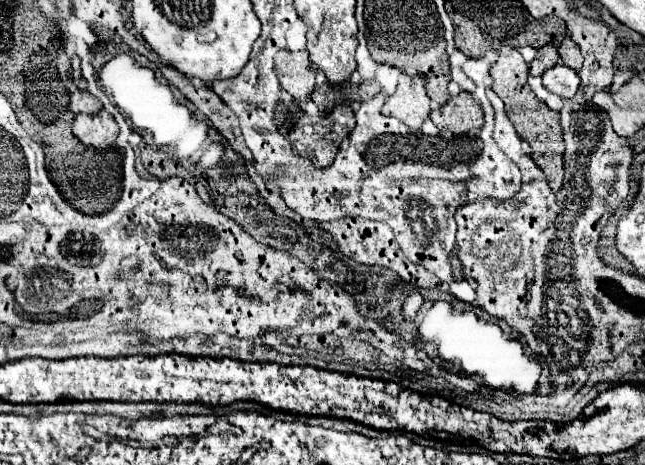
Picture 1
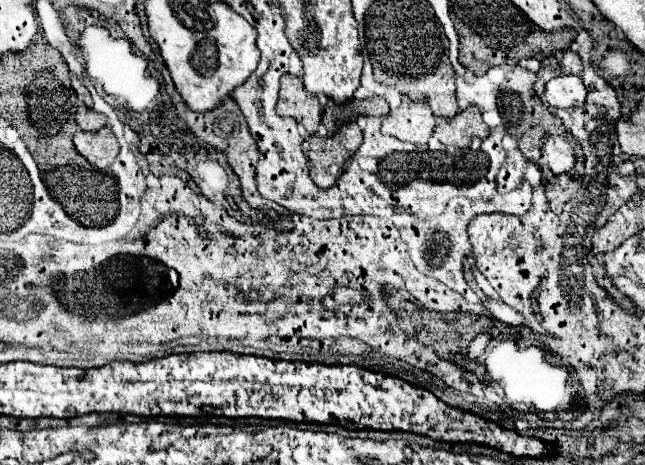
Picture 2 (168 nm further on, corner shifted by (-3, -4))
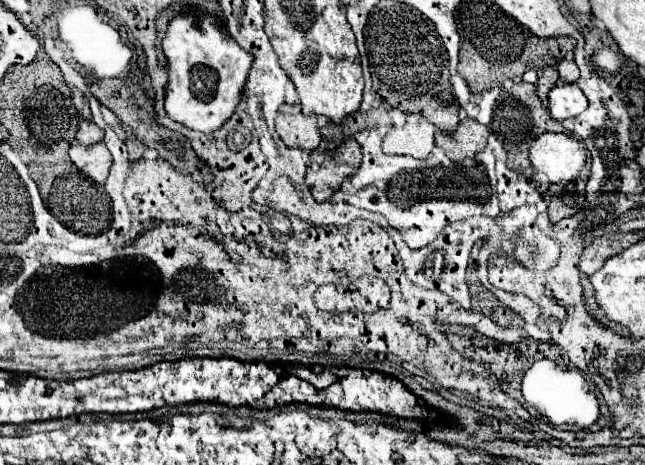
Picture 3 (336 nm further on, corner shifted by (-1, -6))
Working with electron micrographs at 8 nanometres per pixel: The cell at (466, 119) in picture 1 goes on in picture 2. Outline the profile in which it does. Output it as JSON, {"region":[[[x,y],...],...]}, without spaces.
{"region":[[[468,106],[454,118],[442,118],[434,128],[434,136],[444,146],[456,146],[456,148],[466,148],[470,146],[470,140],[474,136],[484,138],[488,134],[490,134],[488,126],[484,128],[482,114],[476,106]]]}

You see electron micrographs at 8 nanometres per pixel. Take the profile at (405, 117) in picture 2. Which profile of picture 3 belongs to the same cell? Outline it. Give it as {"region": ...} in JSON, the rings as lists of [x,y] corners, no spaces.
{"region":[[[408,114],[404,128],[390,128],[382,142],[384,154],[404,154],[412,158],[428,158],[434,148],[438,128],[420,114]]]}

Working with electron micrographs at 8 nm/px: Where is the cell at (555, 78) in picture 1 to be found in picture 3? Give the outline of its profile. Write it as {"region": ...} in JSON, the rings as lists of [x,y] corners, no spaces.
{"region":[[[556,84],[548,94],[548,110],[554,120],[562,122],[582,114],[588,108],[588,100],[578,84]]]}

